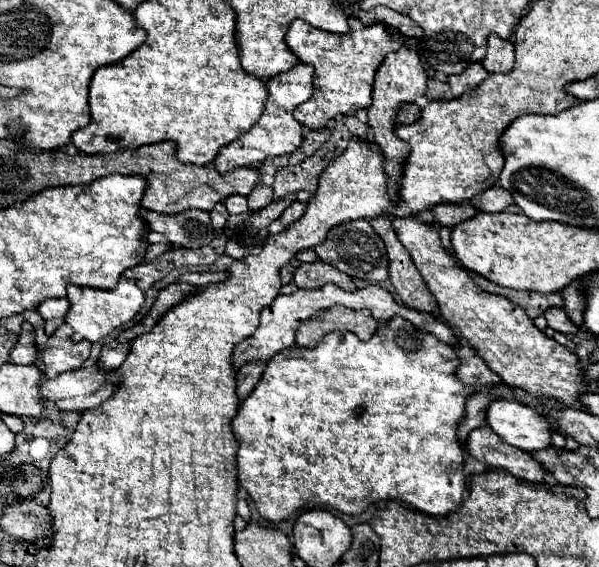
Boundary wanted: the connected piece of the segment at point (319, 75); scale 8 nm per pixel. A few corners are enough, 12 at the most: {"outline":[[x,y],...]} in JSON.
{"outline":[[383,24],[285,34],[315,92],[293,112],[311,130],[371,104],[375,70],[401,48]]}

